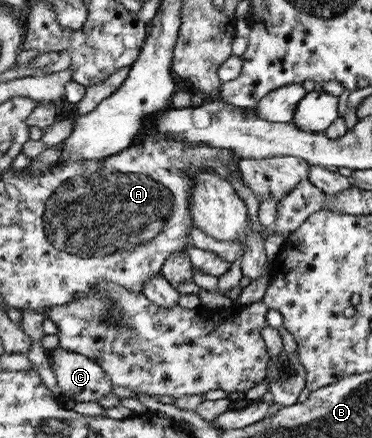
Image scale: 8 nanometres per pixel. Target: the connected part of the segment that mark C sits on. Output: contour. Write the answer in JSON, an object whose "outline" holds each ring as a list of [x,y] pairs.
{"outline":[[[61,347],[50,353],[61,394],[78,402],[96,402],[114,391],[115,383],[99,360]]]}

